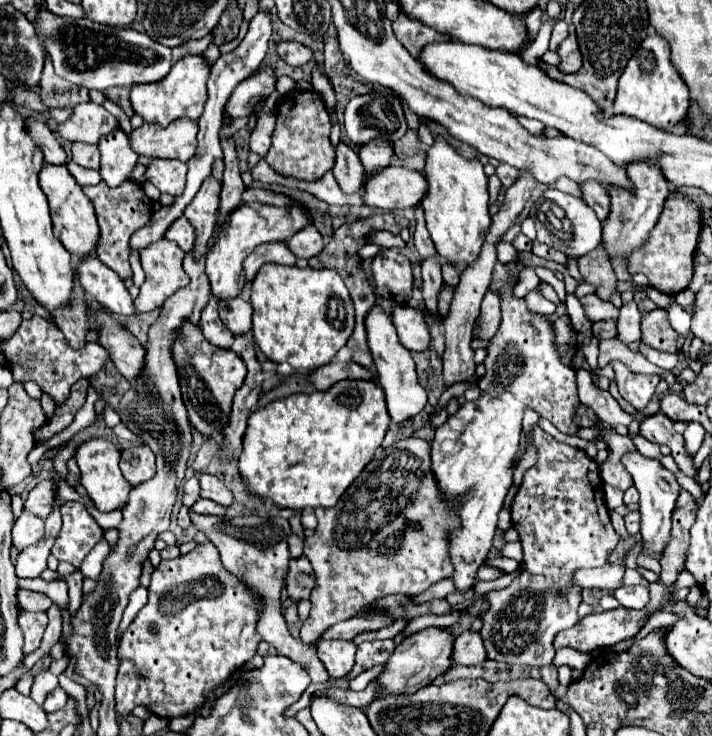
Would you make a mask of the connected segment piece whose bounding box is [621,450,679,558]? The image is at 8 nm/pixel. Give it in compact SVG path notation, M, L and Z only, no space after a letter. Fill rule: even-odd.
M633 450L633 452L627 452L623 458L621 458L623 466L627 468L627 472L631 474L633 482L635 482L635 488L639 492L639 512L641 512L641 538L645 540L645 548L643 552L649 554L649 556L655 556L655 558L661 558L663 554L663 548L669 540L669 530L671 530L671 512L675 508L675 500L679 496L679 484L675 480L675 476L665 470L661 466L659 460L653 460L653 458L647 458L643 456L641 452Z

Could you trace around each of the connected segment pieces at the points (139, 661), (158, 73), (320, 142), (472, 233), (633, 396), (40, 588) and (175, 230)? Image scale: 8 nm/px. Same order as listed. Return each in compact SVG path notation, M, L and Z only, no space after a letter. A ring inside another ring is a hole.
M209 540L201 542L201 544L197 544L197 548L193 552L189 552L185 556L173 558L173 560L161 560L159 568L151 576L149 602L141 608L141 612L135 616L135 620L129 624L129 628L123 632L123 636L119 640L119 660L121 660L121 666L119 666L119 674L117 674L117 692L115 692L117 706L115 706L115 710L117 710L117 714L127 716L127 714L133 712L135 706L145 706L149 712L153 712L155 716L165 718L165 720L171 720L175 716L183 716L187 712L193 712L203 702L205 692L209 692L215 686L219 686L223 680L227 680L227 676L231 676L241 666L245 666L257 654L259 642L261 642L261 636L257 636L257 604L253 604L253 596L249 596L249 592L245 592L245 584L241 584L237 580L237 576L229 576L229 570L221 564L219 552L217 552L213 542L209 542ZM151 624L155 624L155 628L157 628L155 634L149 632Z
M45 6L39 8L35 32L43 48L51 54L55 72L79 86L105 90L111 86L133 86L161 82L171 70L171 48L153 42L147 34L133 28L115 28L95 24L89 18L61 18L51 14Z
M291 92L277 108L277 126L273 132L273 144L265 156L267 164L283 176L299 180L319 180L335 164L335 150L329 142L331 118L325 110L323 100L315 92Z
M435 138L435 144L427 152L425 176L429 192L421 206L425 212L427 232L437 252L453 266L469 266L477 256L485 240L485 230L491 224L489 216L489 192L487 176L479 160L465 160L443 138Z
M613 360L611 366L617 372L617 384L619 384L619 394L623 400L627 400L635 410L643 410L647 402L651 400L657 384L661 382L661 376L651 376L651 374L635 374L631 372L623 362Z
M43 578L35 580L19 580L19 588L29 588L35 592L41 592L51 598L53 604L57 604L59 612L69 608L69 594L67 594L67 582L65 580L55 580L55 582L45 582Z
M181 216L179 220L175 220L169 226L169 232L165 232L165 238L175 242L183 252L193 250L193 242L195 242L195 234L193 234L193 226L187 222L185 216Z

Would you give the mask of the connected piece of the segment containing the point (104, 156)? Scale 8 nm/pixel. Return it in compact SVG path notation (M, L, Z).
M115 130L99 140L101 152L101 178L105 184L117 188L125 182L137 162L137 154L129 144L129 138L123 130Z

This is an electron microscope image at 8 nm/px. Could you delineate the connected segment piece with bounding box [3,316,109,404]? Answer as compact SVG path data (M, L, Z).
M41 316L23 320L21 326L17 328L15 336L3 344L3 352L5 352L5 360L9 364L9 370L13 372L15 382L35 380L43 392L47 392L49 396L55 398L57 404L69 396L71 386L79 378L93 376L95 372L99 372L103 368L103 362L109 358L107 352L97 346L97 342L91 342L81 350L69 348L69 344L65 344L63 332Z

